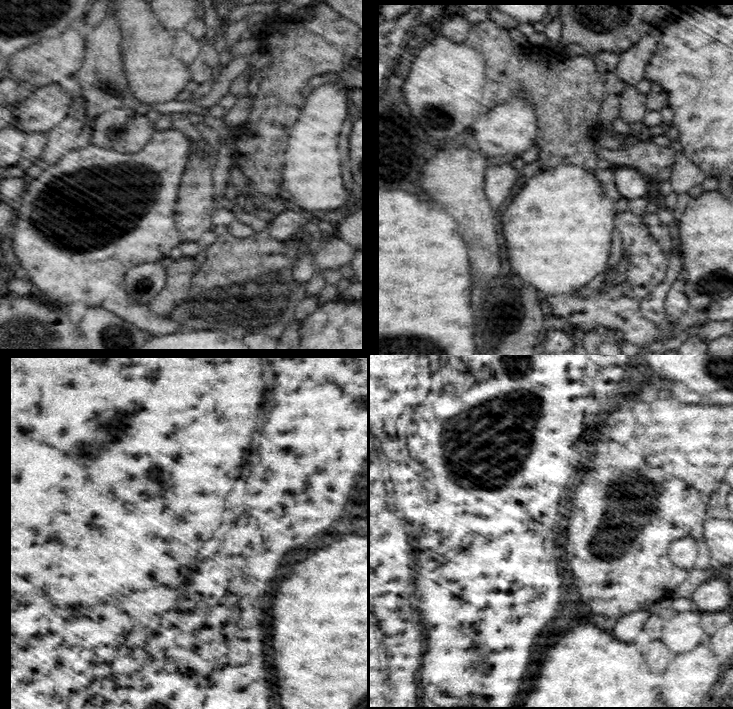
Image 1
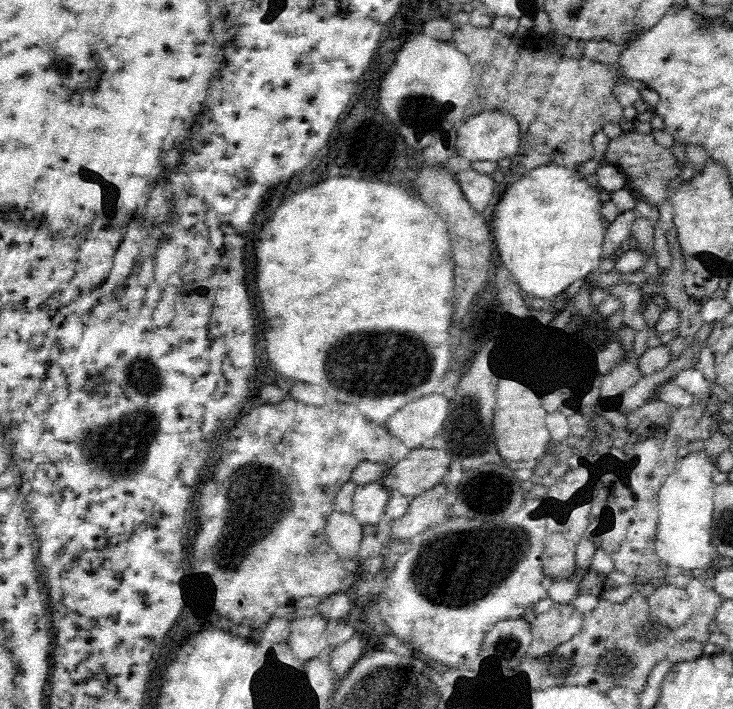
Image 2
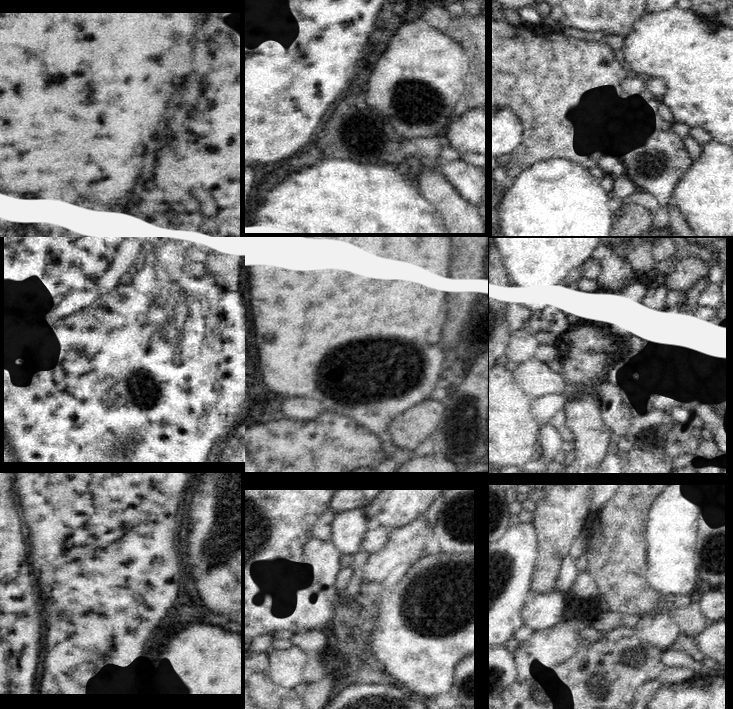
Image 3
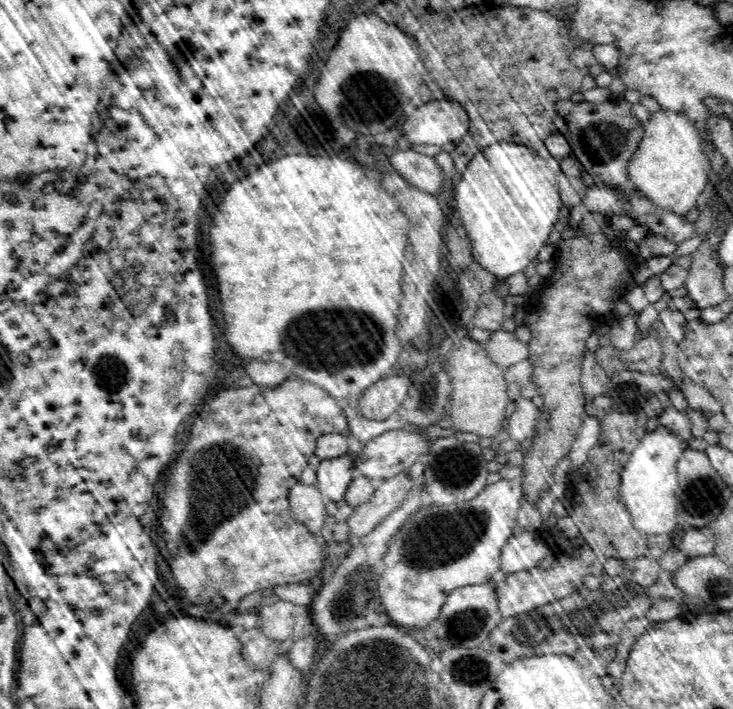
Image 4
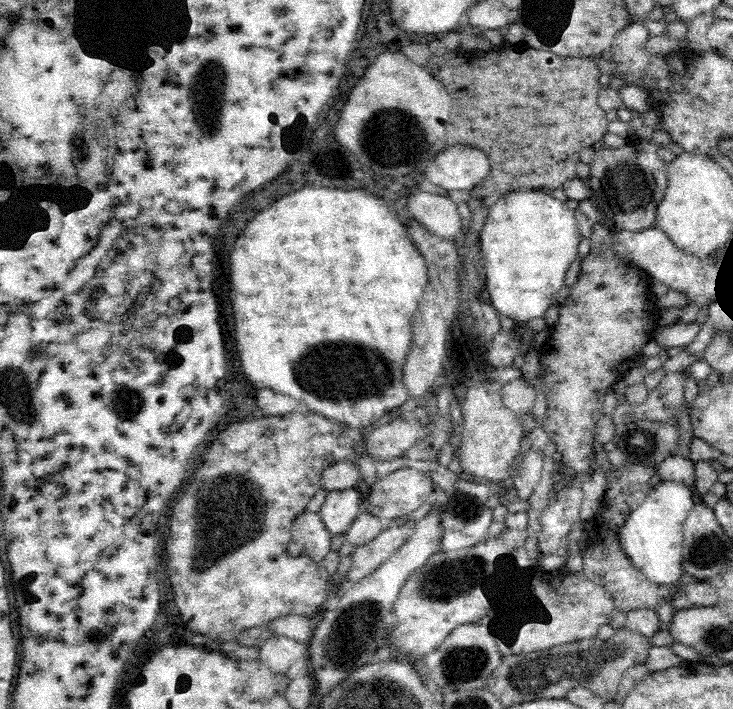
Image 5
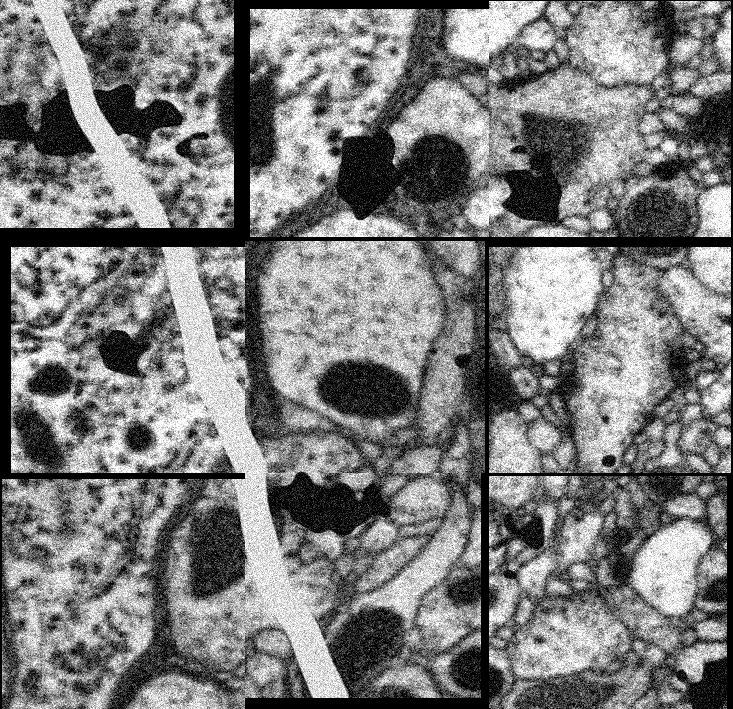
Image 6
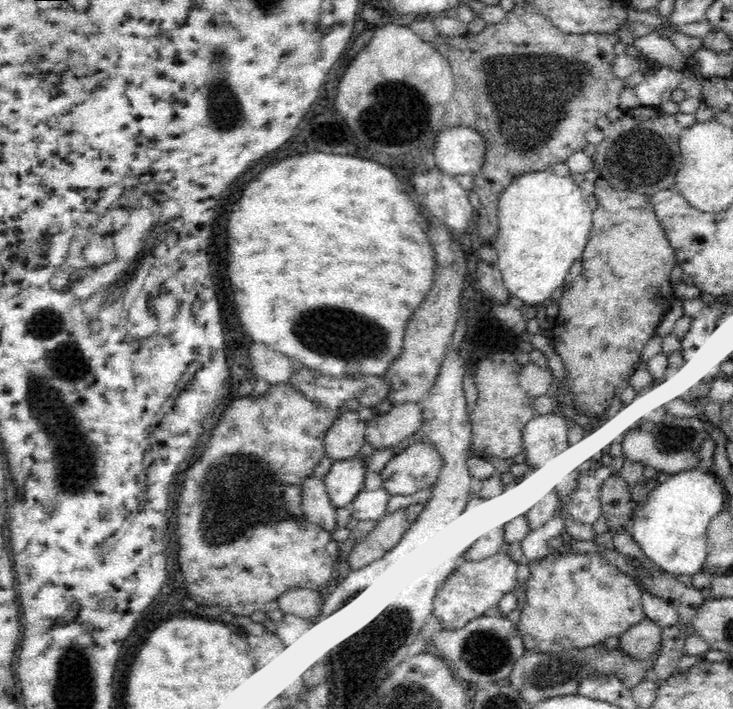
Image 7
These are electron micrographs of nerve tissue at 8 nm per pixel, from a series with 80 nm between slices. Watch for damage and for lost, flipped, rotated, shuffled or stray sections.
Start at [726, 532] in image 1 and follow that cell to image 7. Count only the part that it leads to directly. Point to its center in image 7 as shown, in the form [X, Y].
[316, 505]

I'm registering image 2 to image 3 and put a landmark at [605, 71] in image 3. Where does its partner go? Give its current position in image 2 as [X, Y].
[601, 77]

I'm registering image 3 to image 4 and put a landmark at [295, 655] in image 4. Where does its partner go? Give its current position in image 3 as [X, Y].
[300, 704]

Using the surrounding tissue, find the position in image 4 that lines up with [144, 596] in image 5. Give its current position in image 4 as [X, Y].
[139, 570]

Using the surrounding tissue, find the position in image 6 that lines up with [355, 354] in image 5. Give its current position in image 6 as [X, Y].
[381, 377]

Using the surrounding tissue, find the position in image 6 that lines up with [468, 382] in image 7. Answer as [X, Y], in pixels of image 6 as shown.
[477, 432]

